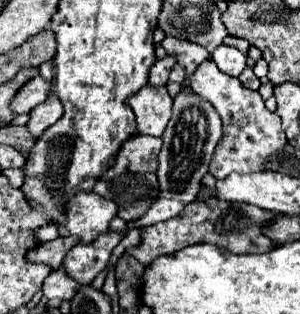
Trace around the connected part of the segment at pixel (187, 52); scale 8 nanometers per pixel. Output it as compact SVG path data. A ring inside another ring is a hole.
M165 36L165 40L161 42L161 46L167 50L169 56L177 58L177 62L185 68L185 82L183 82L183 90L191 92L191 84L189 84L189 78L191 74L197 70L197 66L207 60L211 54L199 46L199 44L193 44L193 42L187 42L187 40L179 40L179 38L173 38L173 36Z

